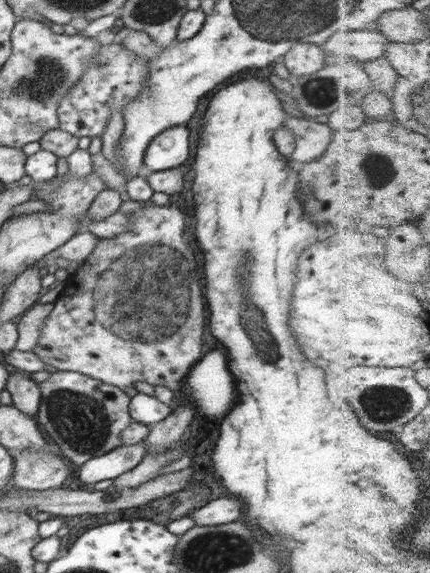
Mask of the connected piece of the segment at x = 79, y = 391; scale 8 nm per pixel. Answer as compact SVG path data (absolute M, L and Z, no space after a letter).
M57 371L38 387L41 403L37 423L45 429L45 437L51 437L71 463L81 466L122 445L121 432L133 422L131 398L123 390L73 371Z

